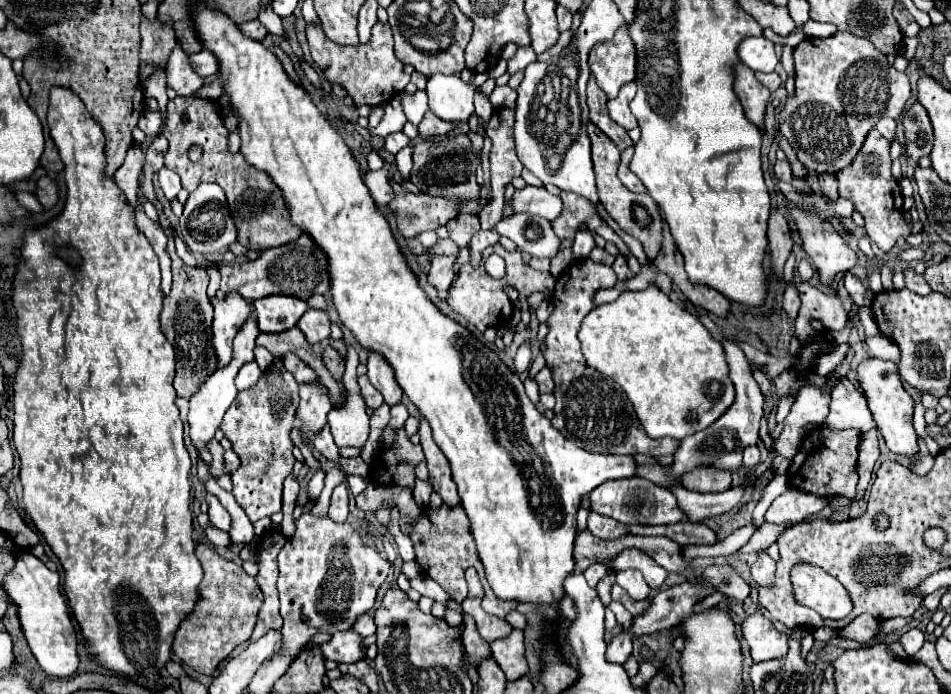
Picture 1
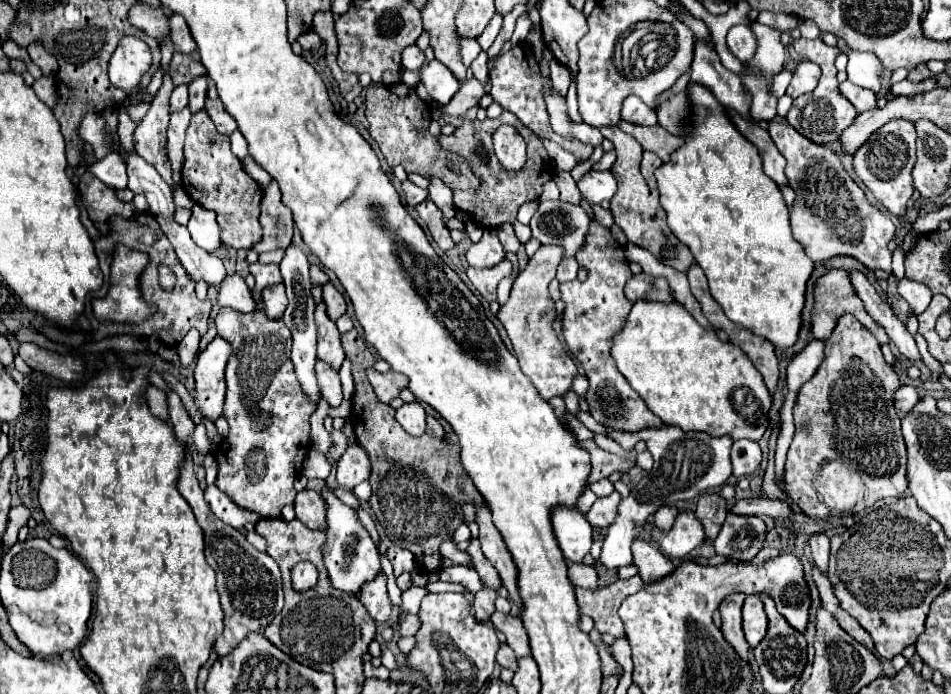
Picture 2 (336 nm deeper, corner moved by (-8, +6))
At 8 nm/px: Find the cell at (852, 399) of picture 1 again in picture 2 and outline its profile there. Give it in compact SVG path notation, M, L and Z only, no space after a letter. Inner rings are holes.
M904 385L904 387L900 387L900 389L896 391L896 409L902 411L904 415L910 413L918 401L920 401L920 397L918 397L916 387Z

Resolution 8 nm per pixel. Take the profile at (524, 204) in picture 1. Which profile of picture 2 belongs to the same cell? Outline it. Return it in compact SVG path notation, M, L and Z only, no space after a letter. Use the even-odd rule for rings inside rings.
M590 169L580 181L578 189L582 193L582 199L586 199L590 205L600 205L604 199L612 199L616 193L616 179L612 171L594 171Z

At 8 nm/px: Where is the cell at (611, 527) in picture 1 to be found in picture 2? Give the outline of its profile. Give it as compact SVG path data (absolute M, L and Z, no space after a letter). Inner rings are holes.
M612 493L608 497L600 497L592 509L584 515L586 521L592 525L592 527L608 527L612 525L614 517L616 517L616 507L618 507L618 501L620 501L620 493Z

